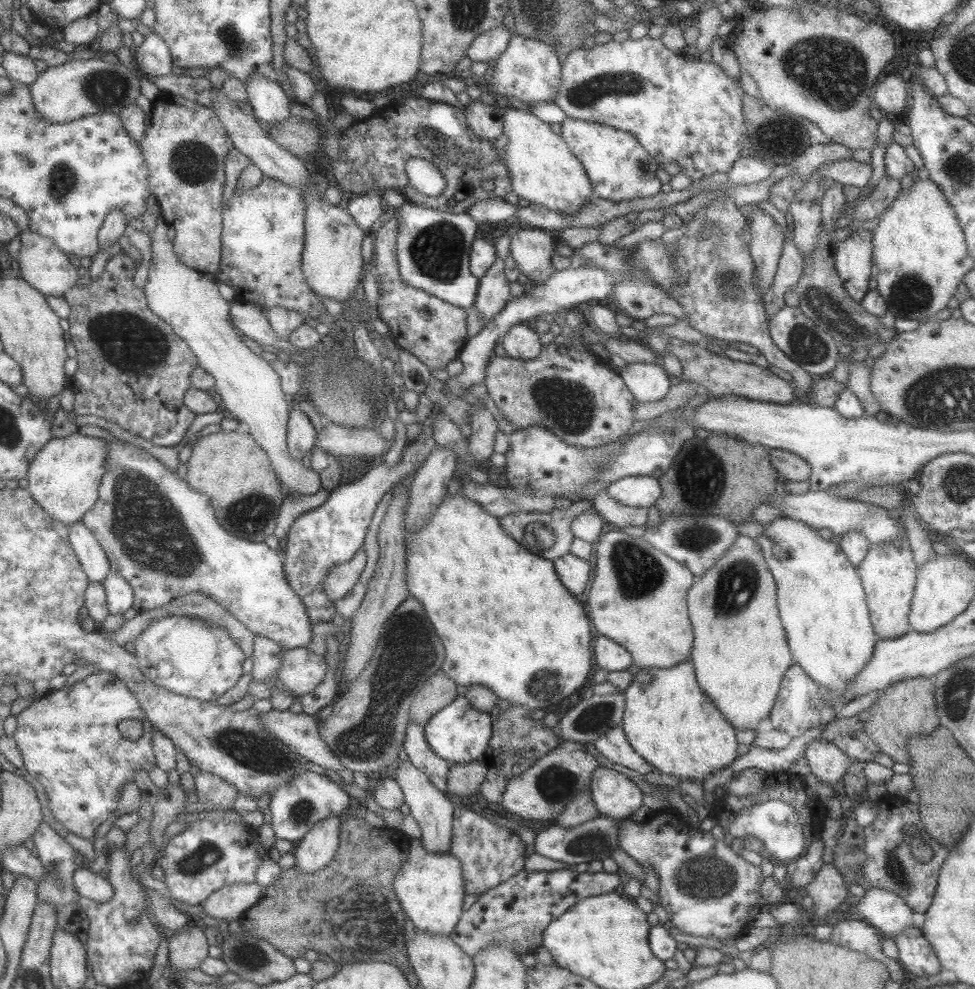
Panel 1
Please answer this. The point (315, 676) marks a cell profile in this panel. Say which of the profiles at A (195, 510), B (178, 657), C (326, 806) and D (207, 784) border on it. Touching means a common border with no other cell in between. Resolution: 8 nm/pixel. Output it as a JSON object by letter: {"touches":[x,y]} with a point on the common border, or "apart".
{"A":{"touches":[294,647]},"B":"apart","C":"apart","D":"apart"}

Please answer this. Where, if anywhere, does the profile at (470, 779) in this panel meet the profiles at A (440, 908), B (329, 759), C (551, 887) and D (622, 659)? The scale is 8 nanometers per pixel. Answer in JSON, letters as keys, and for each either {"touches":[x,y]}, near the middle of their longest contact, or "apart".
{"A":"apart","B":"apart","C":"apart","D":"apart"}

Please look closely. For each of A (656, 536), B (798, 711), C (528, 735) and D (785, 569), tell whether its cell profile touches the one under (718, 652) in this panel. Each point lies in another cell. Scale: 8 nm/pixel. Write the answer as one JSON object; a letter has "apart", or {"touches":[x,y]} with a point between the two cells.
{"A":{"touches":[720,556]},"B":{"touches":[778,689]},"C":"apart","D":{"touches":[775,598]}}

